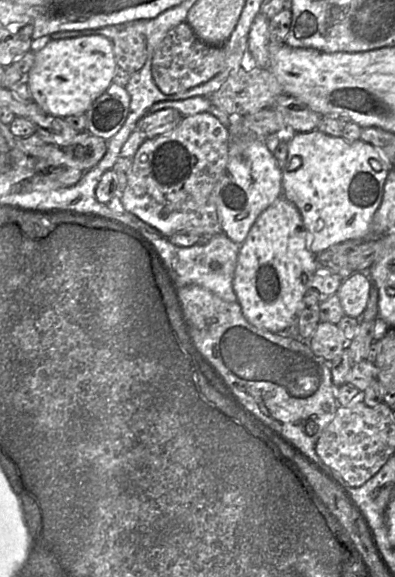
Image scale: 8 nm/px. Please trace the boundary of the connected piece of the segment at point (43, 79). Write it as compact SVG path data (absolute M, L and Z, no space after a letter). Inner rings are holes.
M85 35L50 40L36 52L34 64L25 80L32 93L33 100L38 106L51 115L64 118L70 115L86 113L95 99L113 82L116 68L117 63L112 40L103 35Z

